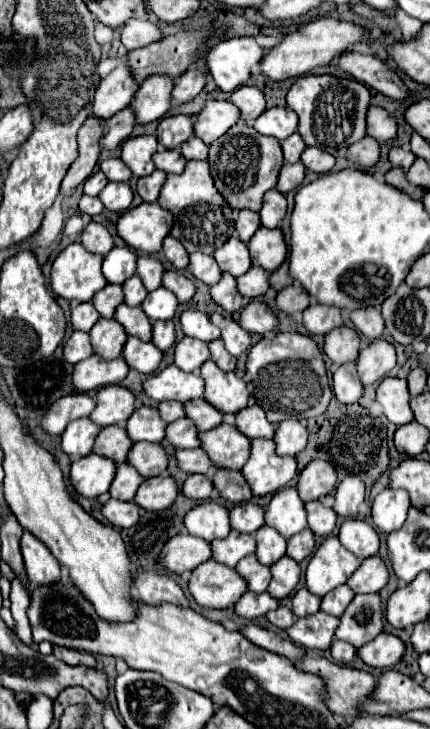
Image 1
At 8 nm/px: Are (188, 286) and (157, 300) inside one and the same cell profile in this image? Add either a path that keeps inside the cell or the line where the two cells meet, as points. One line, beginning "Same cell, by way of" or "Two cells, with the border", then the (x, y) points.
Two cells, with the border (162, 286), (168, 289), (169, 292), (172, 292), (173, 296), (176, 296), (176, 299), (178, 300), (179, 304)

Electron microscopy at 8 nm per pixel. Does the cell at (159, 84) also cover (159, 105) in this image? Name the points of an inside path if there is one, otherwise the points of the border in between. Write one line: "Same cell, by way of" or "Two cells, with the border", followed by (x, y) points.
Same cell, by way of (160, 95)

